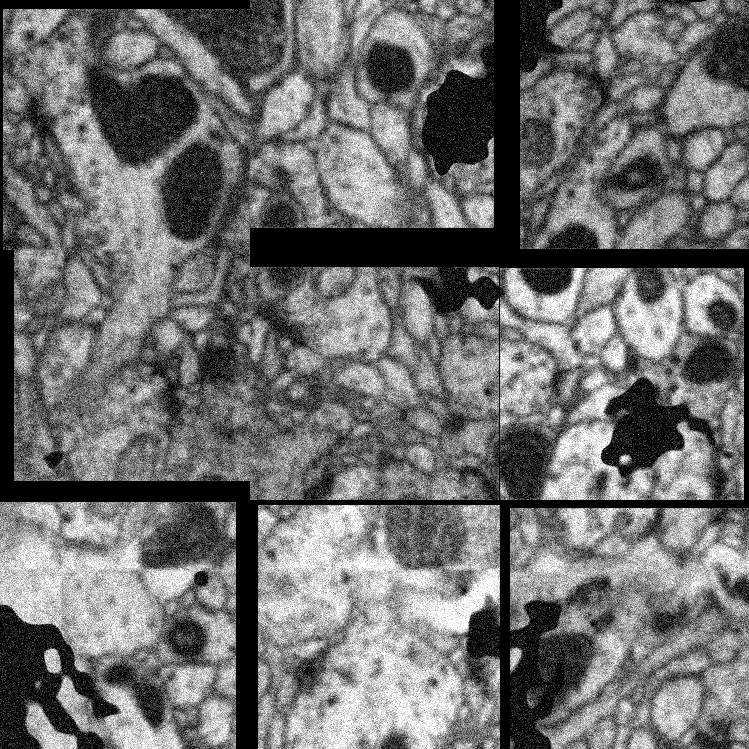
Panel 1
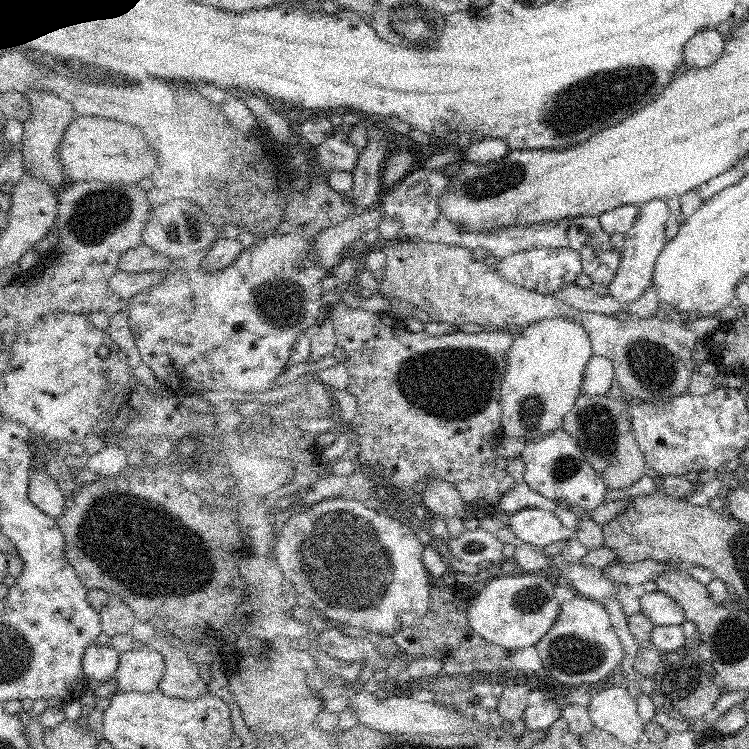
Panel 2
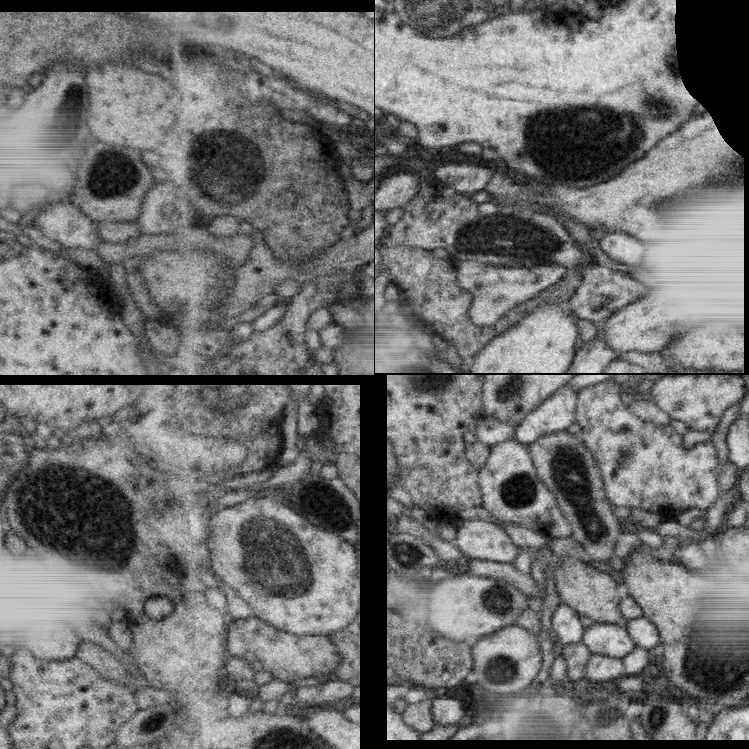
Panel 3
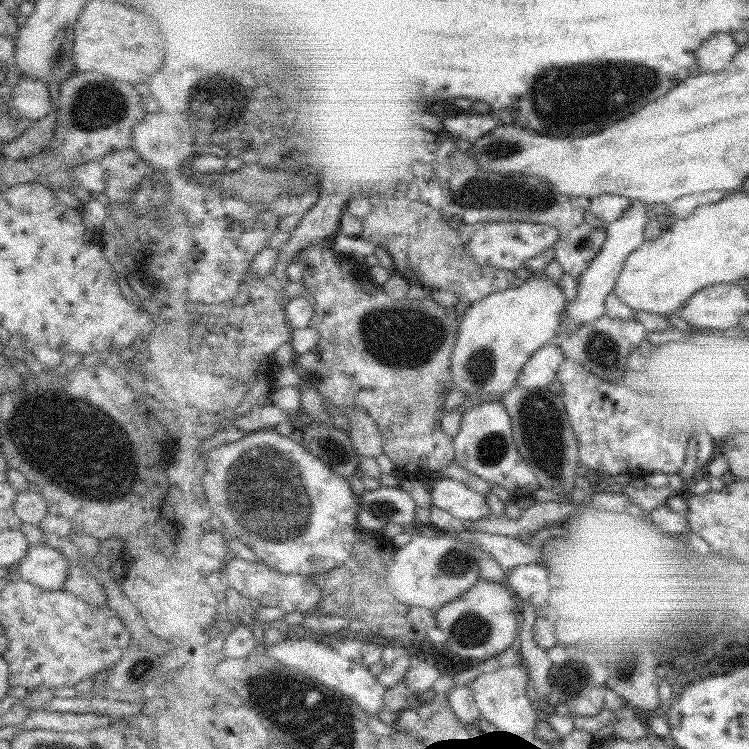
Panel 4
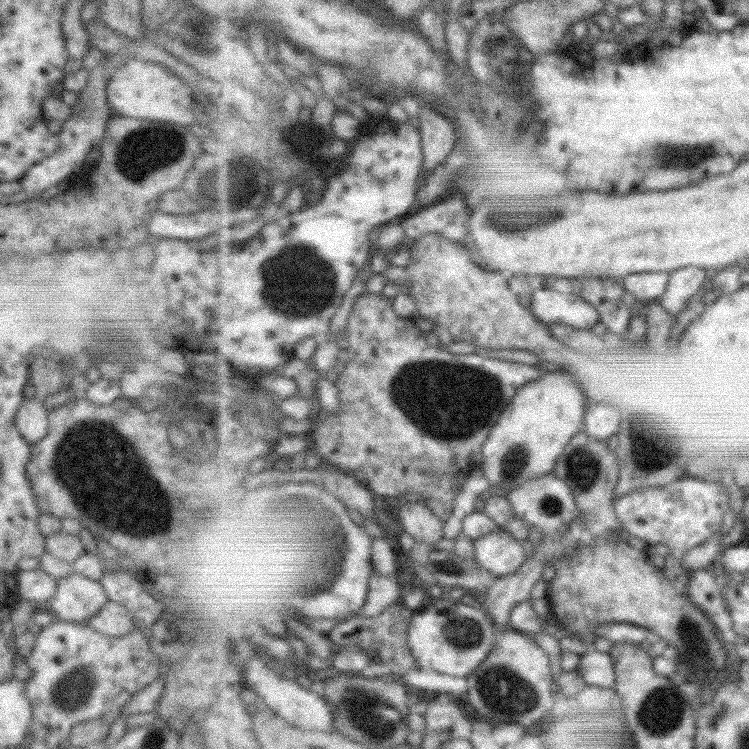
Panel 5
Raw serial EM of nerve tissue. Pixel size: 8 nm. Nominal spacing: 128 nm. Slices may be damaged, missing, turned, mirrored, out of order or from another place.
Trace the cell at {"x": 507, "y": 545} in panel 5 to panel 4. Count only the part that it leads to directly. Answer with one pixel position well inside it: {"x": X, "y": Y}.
{"x": 458, "y": 499}

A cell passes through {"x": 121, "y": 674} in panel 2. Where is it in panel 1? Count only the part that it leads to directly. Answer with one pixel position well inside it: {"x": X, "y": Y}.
{"x": 675, "y": 707}

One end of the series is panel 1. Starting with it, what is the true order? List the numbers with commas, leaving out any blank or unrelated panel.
1, 3, 4, 2, 5

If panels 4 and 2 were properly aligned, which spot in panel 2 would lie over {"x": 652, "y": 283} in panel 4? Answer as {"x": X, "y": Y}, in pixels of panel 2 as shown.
{"x": 680, "y": 280}

